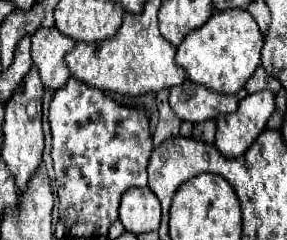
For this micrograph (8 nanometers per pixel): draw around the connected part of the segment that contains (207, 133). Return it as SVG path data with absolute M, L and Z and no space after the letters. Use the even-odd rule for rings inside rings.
M216 121L196 123L192 129L192 137L196 141L204 141L204 143L214 143L214 133L216 133Z

